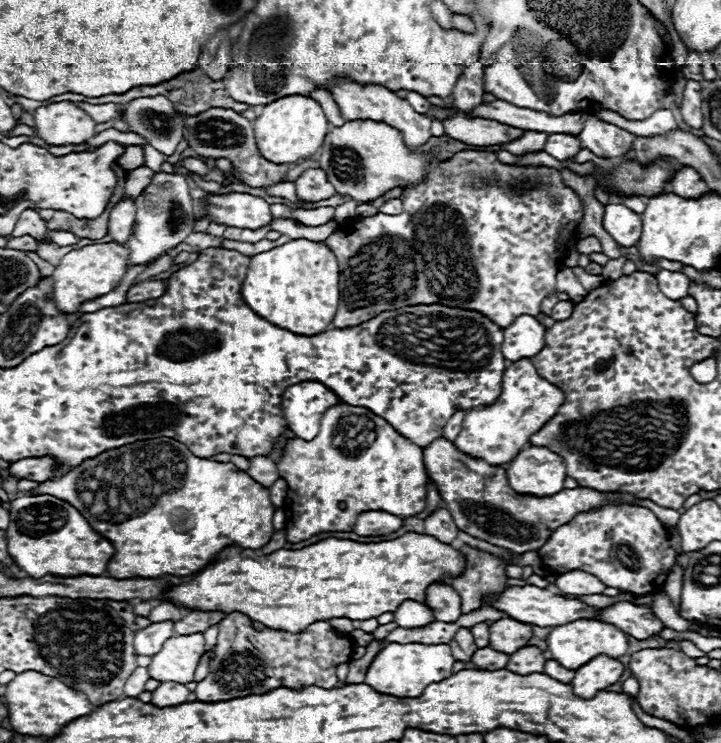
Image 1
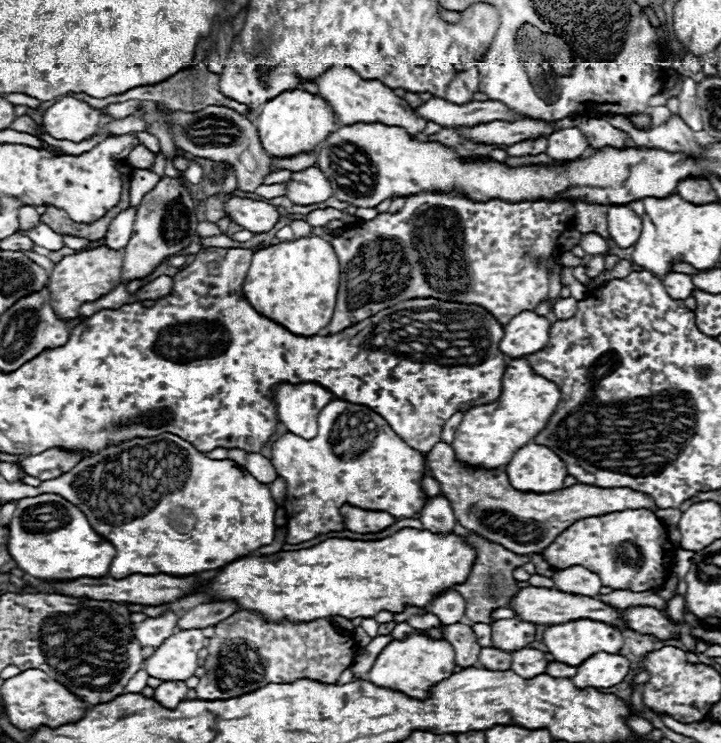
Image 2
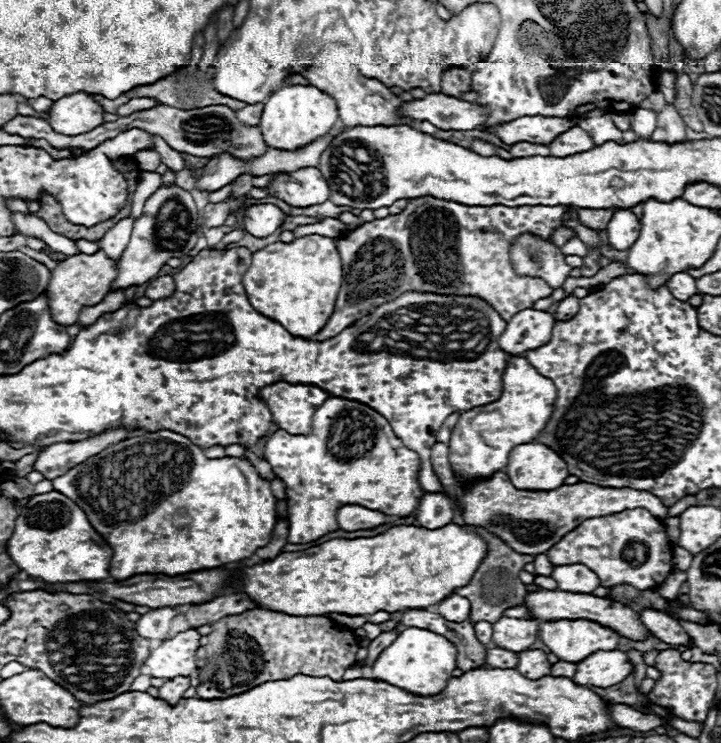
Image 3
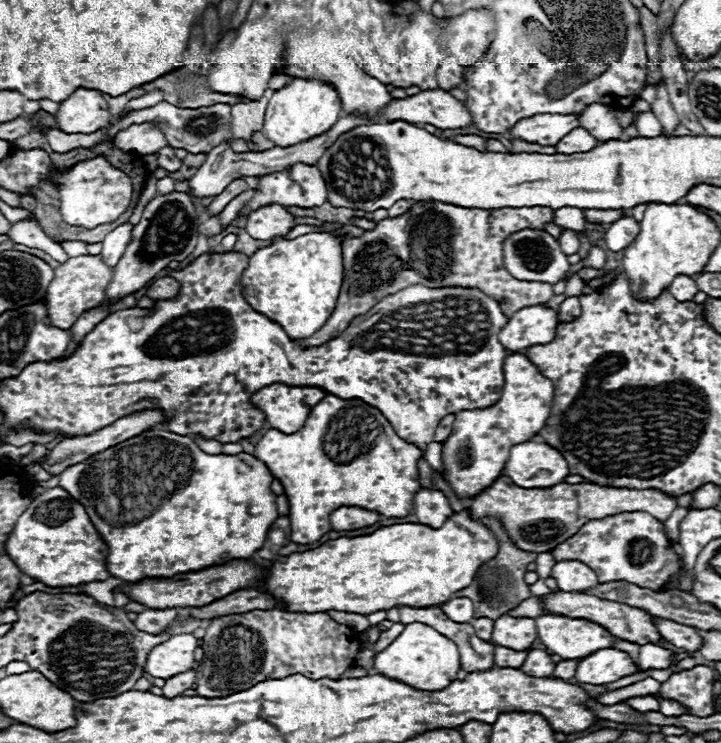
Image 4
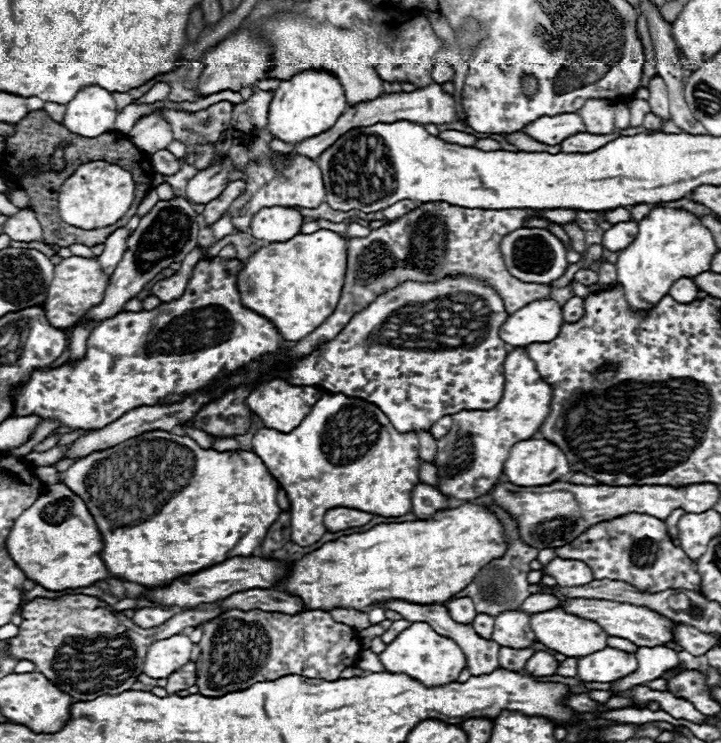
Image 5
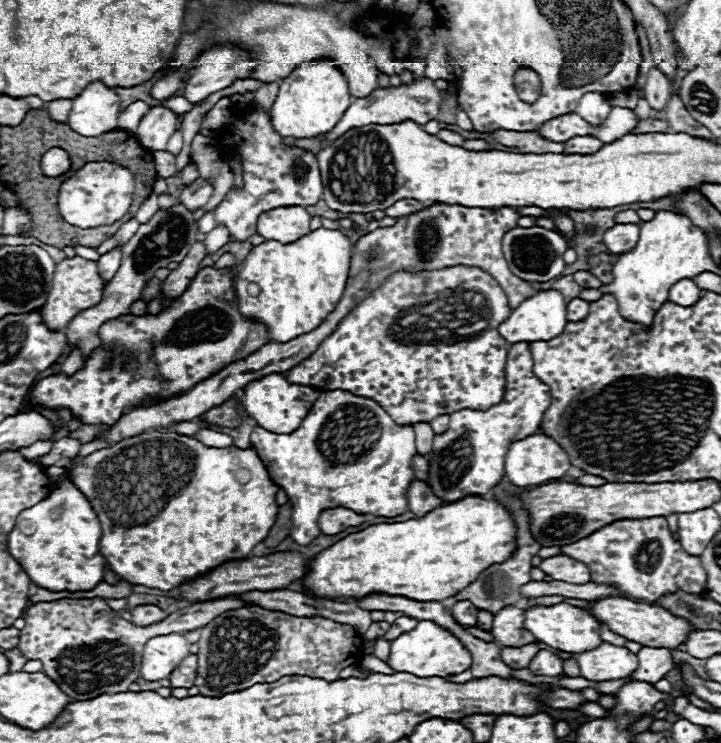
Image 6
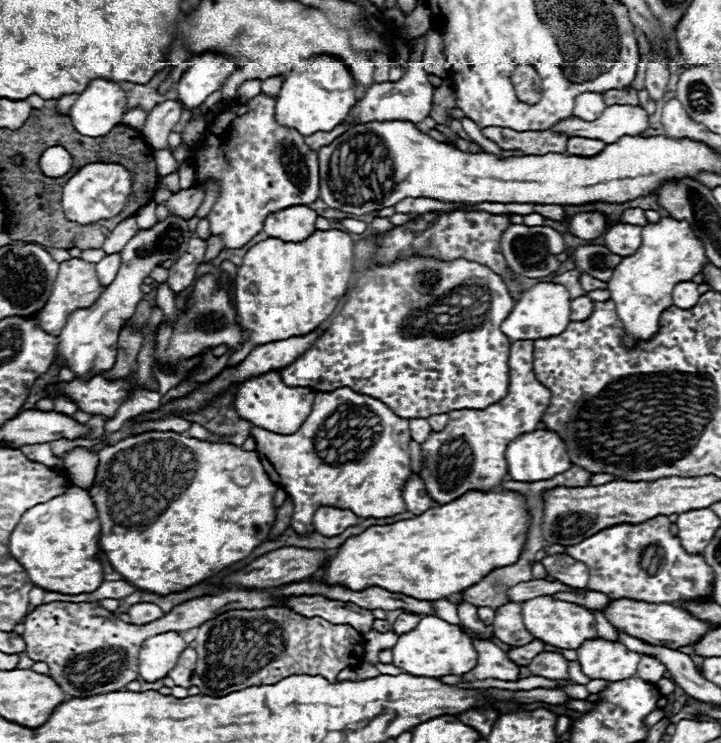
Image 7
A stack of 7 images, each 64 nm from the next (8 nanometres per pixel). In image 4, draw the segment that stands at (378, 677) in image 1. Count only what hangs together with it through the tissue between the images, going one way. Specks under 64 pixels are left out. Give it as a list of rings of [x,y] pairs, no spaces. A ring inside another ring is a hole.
[[[412,622],[412,624],[406,624],[404,632],[388,648],[384,648],[382,652],[376,654],[374,668],[364,670],[360,666],[352,666],[342,676],[360,678],[360,676],[384,674],[384,676],[394,676],[394,680],[406,680],[406,684],[414,684],[414,688],[434,692],[434,690],[442,690],[450,682],[454,682],[458,670],[460,670],[458,646],[452,640],[448,640],[446,636],[438,634],[434,628],[420,624],[420,622]]]

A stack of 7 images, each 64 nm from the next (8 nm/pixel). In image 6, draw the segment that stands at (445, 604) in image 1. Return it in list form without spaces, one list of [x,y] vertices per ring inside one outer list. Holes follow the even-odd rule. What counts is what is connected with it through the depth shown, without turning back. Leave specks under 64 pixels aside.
[[[460,600],[450,610],[452,610],[452,616],[456,618],[458,624],[462,624],[462,626],[476,626],[476,622],[478,622],[476,620],[478,608],[474,604],[470,604],[468,600]]]

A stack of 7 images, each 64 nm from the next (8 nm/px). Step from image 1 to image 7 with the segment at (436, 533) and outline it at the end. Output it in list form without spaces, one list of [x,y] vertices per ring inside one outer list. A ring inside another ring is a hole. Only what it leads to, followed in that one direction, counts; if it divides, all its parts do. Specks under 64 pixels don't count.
[[[414,472],[404,482],[402,498],[404,498],[406,510],[412,512],[412,514],[416,514],[416,516],[422,514],[422,512],[426,512],[430,506],[434,506],[434,500],[428,496],[422,478],[418,474],[414,474]]]

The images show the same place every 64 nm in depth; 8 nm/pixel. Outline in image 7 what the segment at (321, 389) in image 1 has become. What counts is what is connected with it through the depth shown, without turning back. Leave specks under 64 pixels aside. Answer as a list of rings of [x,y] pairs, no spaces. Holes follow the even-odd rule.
[[[266,372],[252,376],[246,382],[238,384],[234,394],[234,410],[240,418],[252,422],[258,428],[266,428],[276,434],[294,434],[310,414],[316,392],[312,388],[288,388],[278,372]]]

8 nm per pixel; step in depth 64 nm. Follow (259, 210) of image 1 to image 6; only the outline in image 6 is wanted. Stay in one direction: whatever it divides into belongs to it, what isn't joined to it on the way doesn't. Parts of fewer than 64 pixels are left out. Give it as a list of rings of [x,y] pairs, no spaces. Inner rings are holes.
[[[302,206],[274,208],[258,218],[258,234],[282,244],[296,242],[310,232],[310,220],[312,216]]]

